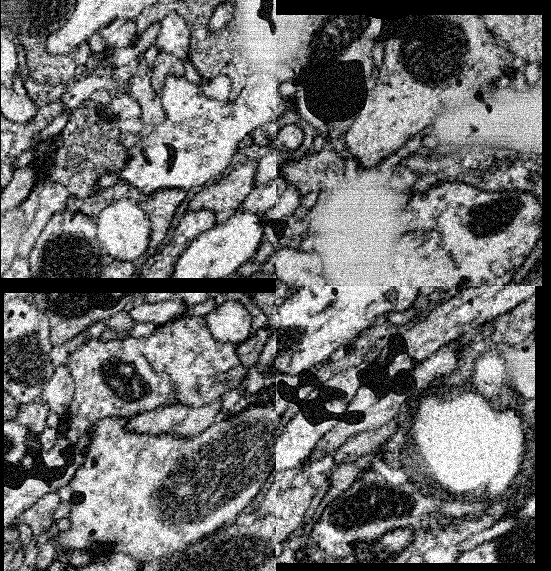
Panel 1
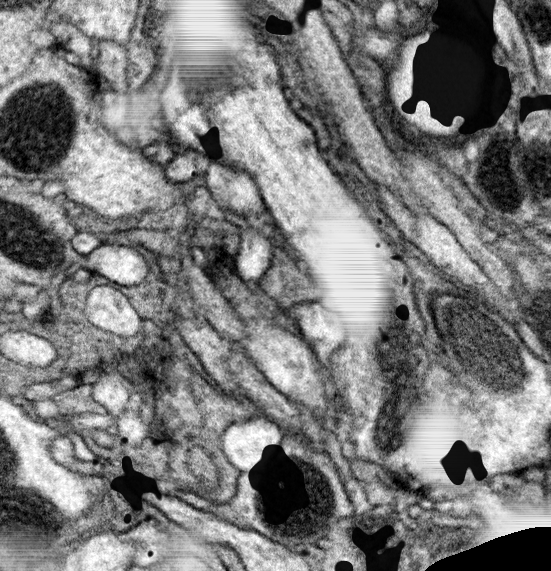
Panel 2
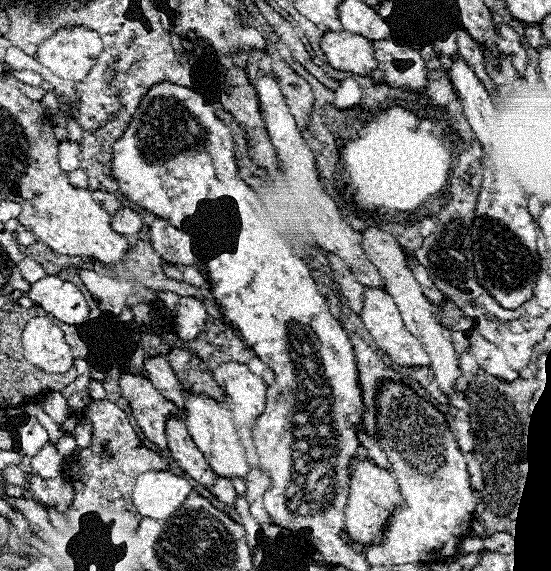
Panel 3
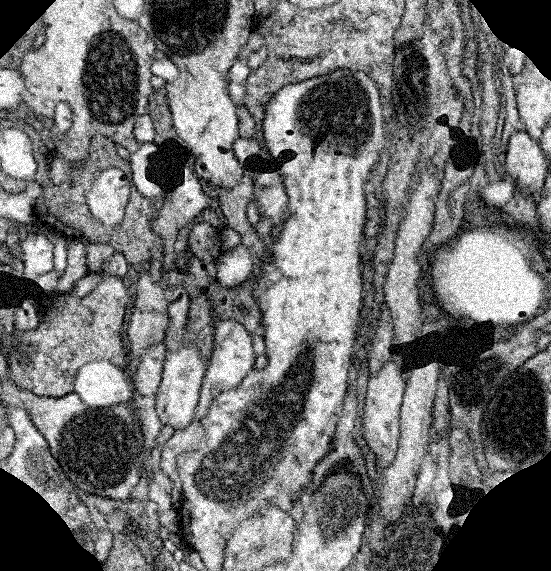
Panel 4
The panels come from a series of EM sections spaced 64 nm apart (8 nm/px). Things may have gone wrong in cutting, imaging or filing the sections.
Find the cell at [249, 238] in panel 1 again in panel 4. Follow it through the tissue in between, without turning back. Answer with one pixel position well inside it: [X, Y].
[176, 400]

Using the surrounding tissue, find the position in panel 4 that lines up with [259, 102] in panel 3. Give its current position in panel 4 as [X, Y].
[427, 142]

